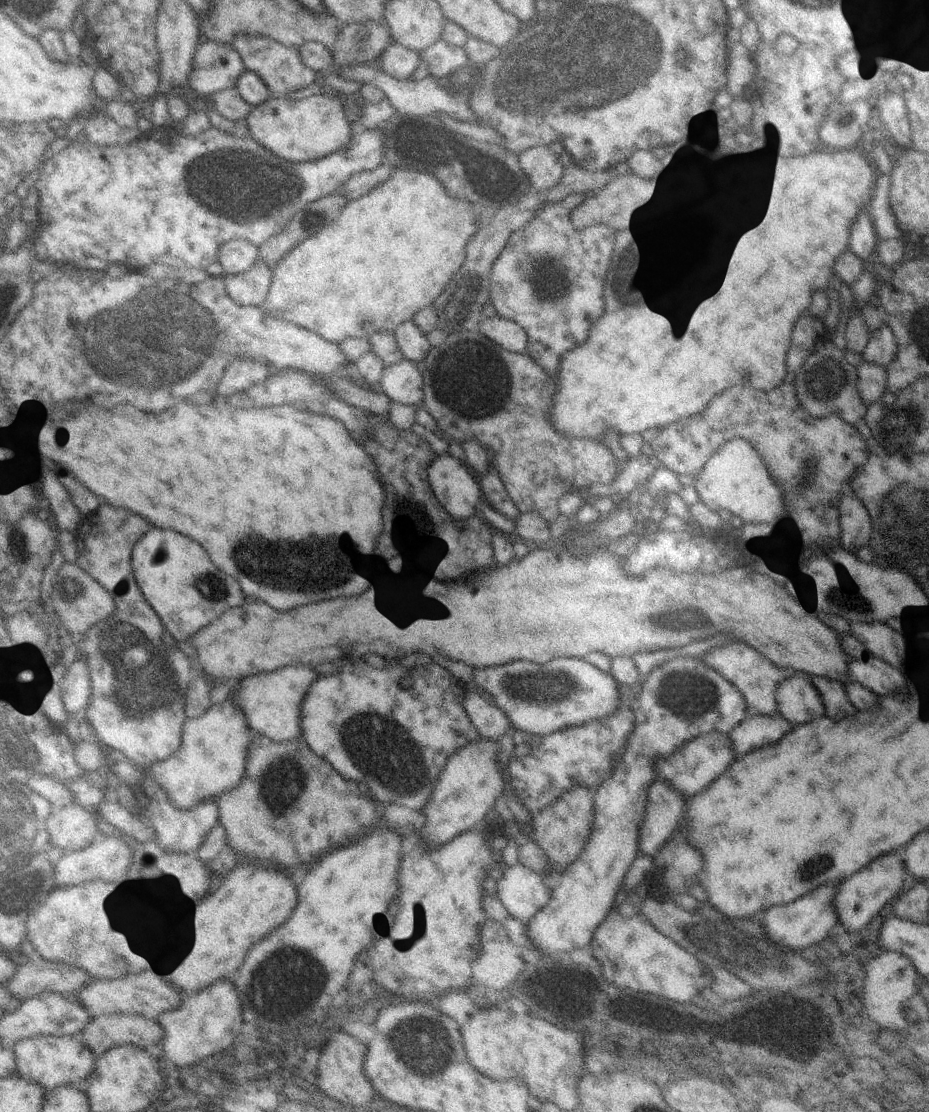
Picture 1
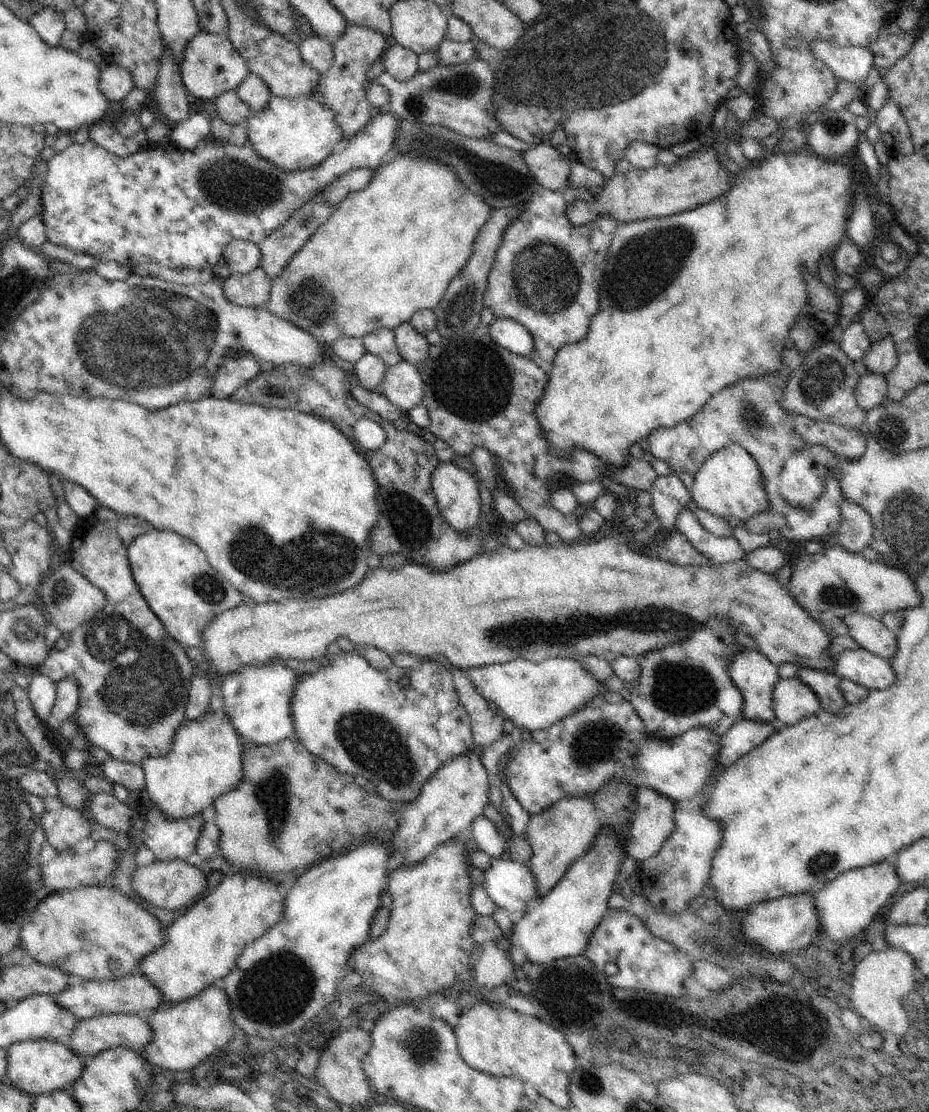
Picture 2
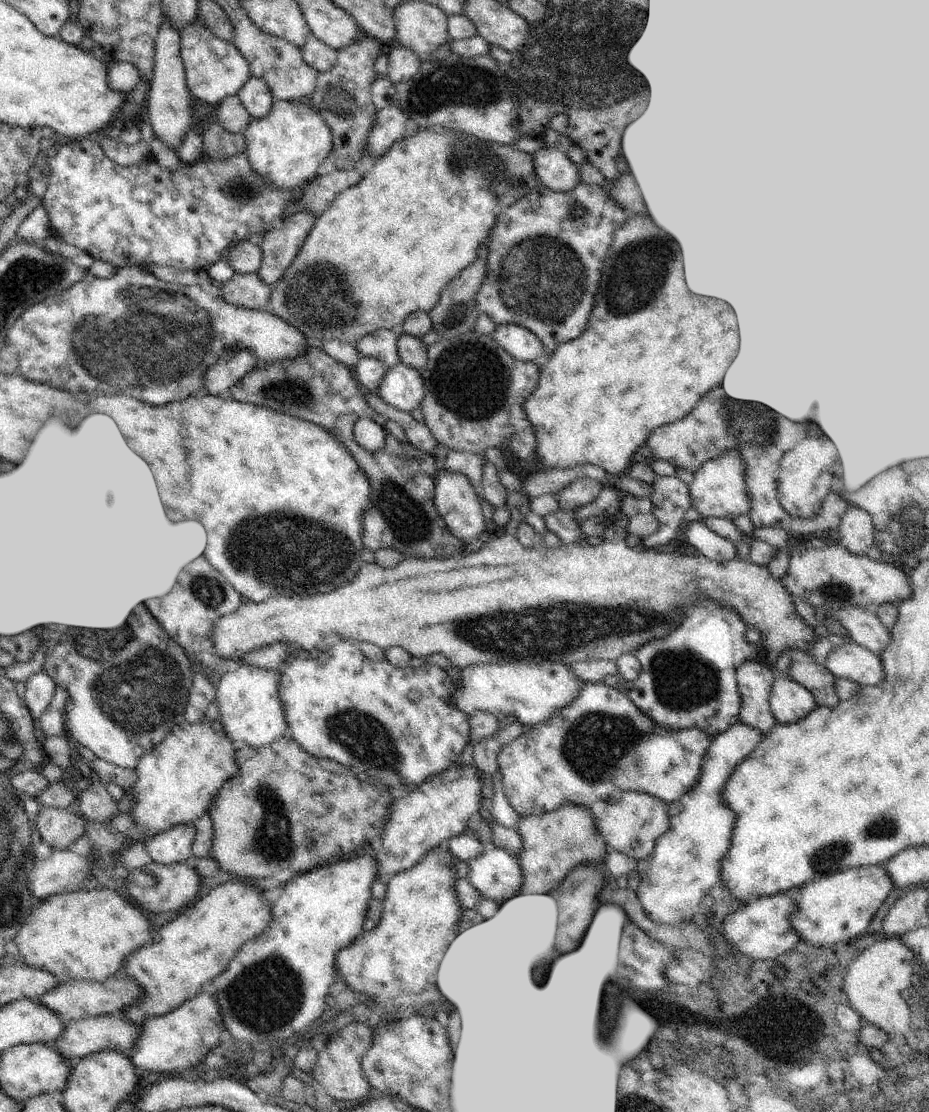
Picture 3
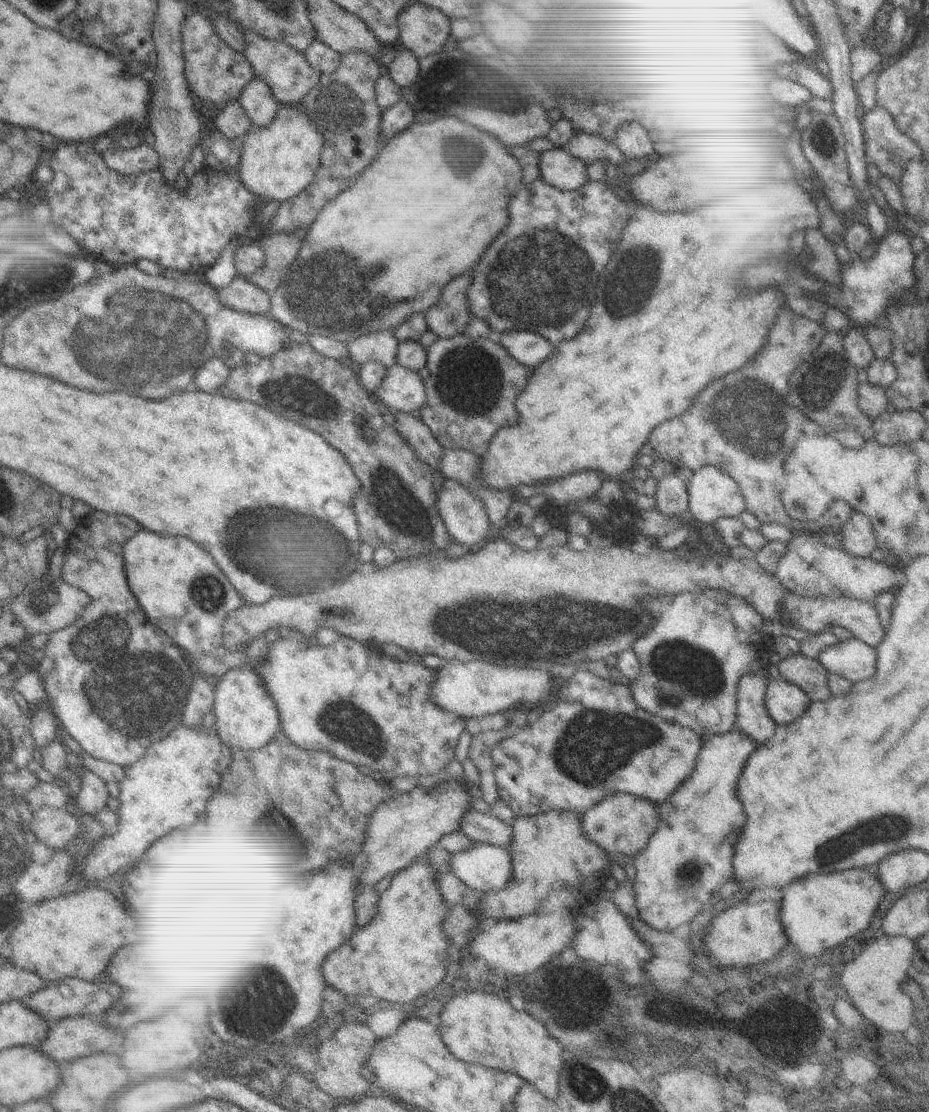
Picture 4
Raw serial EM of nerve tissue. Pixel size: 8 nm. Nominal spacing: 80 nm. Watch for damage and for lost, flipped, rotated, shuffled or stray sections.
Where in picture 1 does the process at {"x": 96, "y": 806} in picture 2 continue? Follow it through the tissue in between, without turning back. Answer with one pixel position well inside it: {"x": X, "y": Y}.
{"x": 119, "y": 817}

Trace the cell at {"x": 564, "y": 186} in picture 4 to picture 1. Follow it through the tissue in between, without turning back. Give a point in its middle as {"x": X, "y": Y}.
{"x": 543, "y": 166}

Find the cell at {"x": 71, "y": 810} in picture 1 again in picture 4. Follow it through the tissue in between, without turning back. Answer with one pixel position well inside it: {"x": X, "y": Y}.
{"x": 57, "y": 828}

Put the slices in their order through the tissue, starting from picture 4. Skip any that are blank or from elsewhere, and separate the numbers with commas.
4, 3, 2, 1

